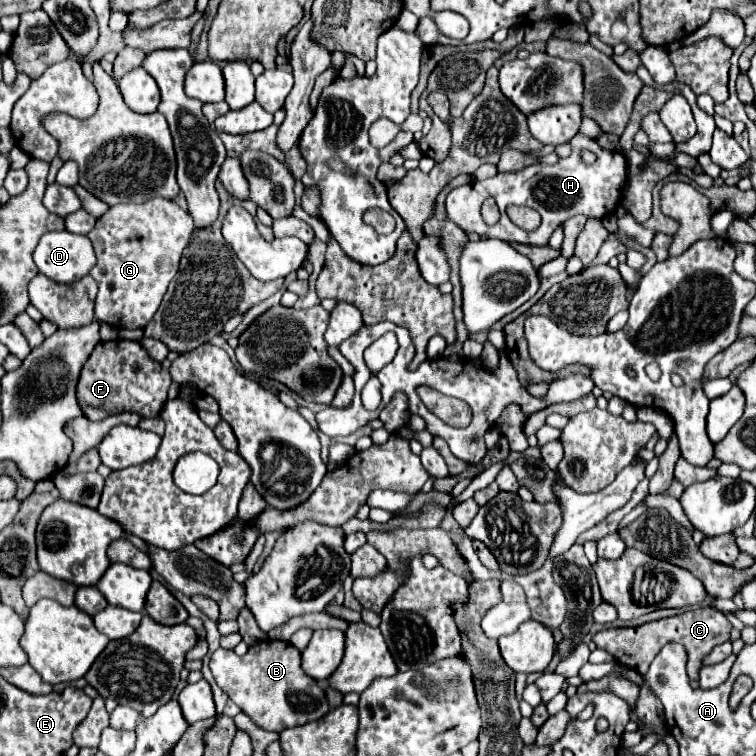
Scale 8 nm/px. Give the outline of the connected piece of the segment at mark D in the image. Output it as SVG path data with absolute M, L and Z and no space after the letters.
M68 230L48 232L40 238L34 250L38 270L54 282L76 282L96 264L94 246L88 236L78 236Z

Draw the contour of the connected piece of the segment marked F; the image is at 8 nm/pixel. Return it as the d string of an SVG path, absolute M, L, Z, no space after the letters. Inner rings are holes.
M112 340L112 342L100 342L96 350L90 354L88 362L82 368L80 374L80 384L76 388L80 406L84 408L86 418L90 420L102 420L110 414L118 412L138 412L142 416L156 416L160 414L166 398L168 398L168 388L172 380L168 370L164 370L158 362L150 360L150 356L144 352L144 348L138 342L128 342L128 340ZM138 374L144 374L144 384L138 384L138 388L146 390L152 394L150 404L142 404L136 394L128 392L130 384L138 382Z

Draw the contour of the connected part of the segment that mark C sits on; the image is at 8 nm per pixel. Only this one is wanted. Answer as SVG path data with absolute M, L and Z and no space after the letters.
M700 608L700 610L682 612L682 614L676 614L670 618L662 618L656 622L648 622L642 626L606 628L606 630L600 630L592 640L596 642L598 648L610 652L620 664L624 664L640 674L648 672L648 666L658 656L658 652L662 650L664 644L680 642L688 652L688 676L690 676L690 680L698 680L704 658L712 652L714 646L730 640L730 630L732 630L732 624L728 622L728 618L722 612L718 612L714 608Z

